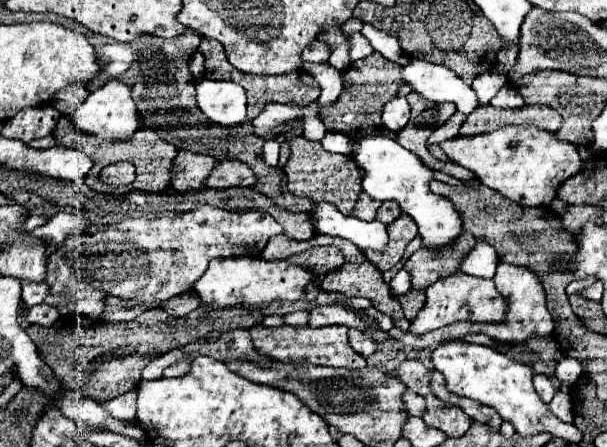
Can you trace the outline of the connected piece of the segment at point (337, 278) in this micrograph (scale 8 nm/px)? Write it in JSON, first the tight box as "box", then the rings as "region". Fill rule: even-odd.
{"box":[323,236,409,330],"region":[[[325,236],[325,242],[339,242],[339,250],[345,254],[345,264],[339,268],[339,270],[333,270],[333,272],[327,272],[325,280],[323,280],[323,288],[327,292],[341,292],[341,294],[347,294],[347,296],[363,296],[367,300],[373,302],[375,310],[379,310],[381,314],[387,314],[393,324],[401,330],[409,330],[409,322],[405,320],[403,312],[401,312],[401,304],[399,300],[391,294],[391,286],[383,280],[381,276],[381,270],[375,268],[363,252],[359,252],[359,248],[355,248],[355,244],[343,240],[343,238],[329,238]]]}

